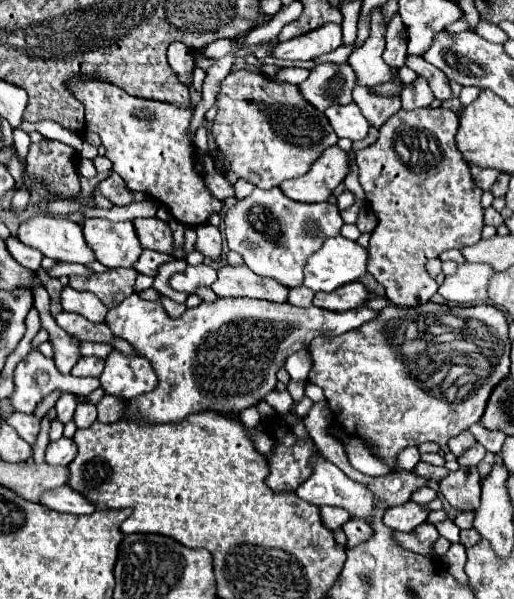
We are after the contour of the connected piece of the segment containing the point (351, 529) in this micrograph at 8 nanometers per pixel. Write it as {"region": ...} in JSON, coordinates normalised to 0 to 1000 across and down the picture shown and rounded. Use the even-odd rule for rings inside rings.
{"region":[[[681,866],[673,876],[669,876],[669,890],[677,896],[677,910],[689,913],[689,910],[700,910],[708,903],[708,896],[720,896],[724,883],[720,883],[720,870],[689,870]]]}

